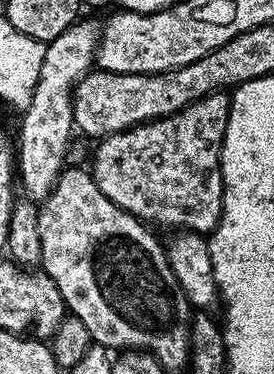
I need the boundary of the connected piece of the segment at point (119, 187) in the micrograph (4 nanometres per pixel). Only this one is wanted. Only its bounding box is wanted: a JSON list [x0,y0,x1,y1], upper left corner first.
[89,92,231,234]

